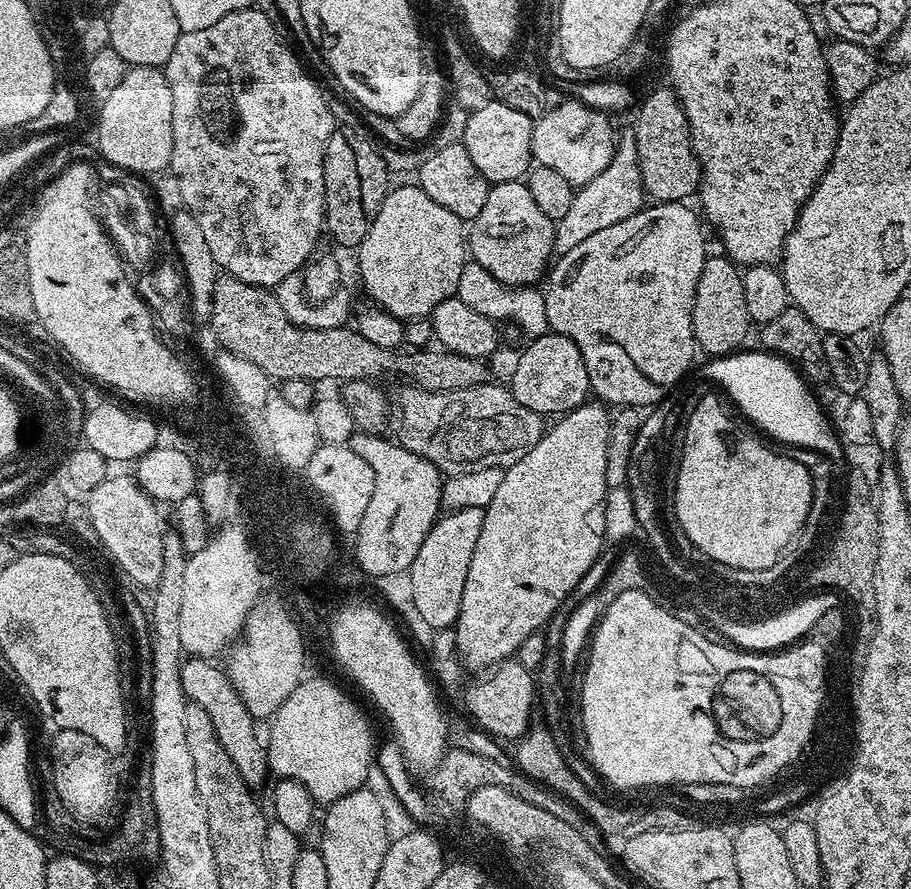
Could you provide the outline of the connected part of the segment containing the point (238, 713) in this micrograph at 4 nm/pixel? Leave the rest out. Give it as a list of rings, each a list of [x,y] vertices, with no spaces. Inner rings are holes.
[[[188,658],[181,666],[182,690],[187,699],[193,704],[204,708],[210,716],[210,722],[214,726],[214,734],[222,744],[223,750],[230,756],[230,762],[234,762],[235,770],[244,779],[244,782],[252,790],[264,784],[270,777],[268,766],[268,749],[265,741],[256,733],[257,721],[253,720],[250,710],[246,710],[246,702],[242,702],[240,692],[234,690],[234,686],[228,681],[227,675],[218,665],[208,658]]]

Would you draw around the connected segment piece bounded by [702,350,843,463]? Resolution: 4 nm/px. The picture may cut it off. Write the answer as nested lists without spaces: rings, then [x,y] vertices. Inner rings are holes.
[[[763,350],[746,351],[709,359],[702,370],[703,376],[718,384],[760,432],[768,428],[772,434],[784,438],[791,448],[815,452],[839,463],[843,452],[831,419],[810,392],[804,377],[783,357]]]

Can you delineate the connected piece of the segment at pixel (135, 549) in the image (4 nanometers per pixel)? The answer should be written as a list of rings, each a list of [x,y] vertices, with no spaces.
[[[109,475],[106,480],[92,492],[87,493],[86,505],[88,507],[87,521],[92,524],[92,532],[101,539],[107,550],[114,554],[131,572],[131,577],[136,577],[144,590],[155,589],[163,570],[162,540],[166,529],[164,516],[160,513],[161,505],[153,500],[131,475]]]

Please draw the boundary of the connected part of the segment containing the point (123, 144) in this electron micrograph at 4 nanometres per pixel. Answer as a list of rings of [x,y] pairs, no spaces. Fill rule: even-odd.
[[[129,67],[127,74],[122,78],[122,82],[118,82],[115,88],[106,99],[99,105],[100,121],[96,124],[96,138],[94,144],[100,149],[101,157],[105,161],[107,159],[112,164],[117,164],[120,168],[125,168],[128,172],[143,172],[149,174],[151,172],[160,172],[167,169],[172,163],[172,123],[174,122],[174,94],[170,94],[170,82],[165,78],[163,71],[160,68],[134,68]]]

